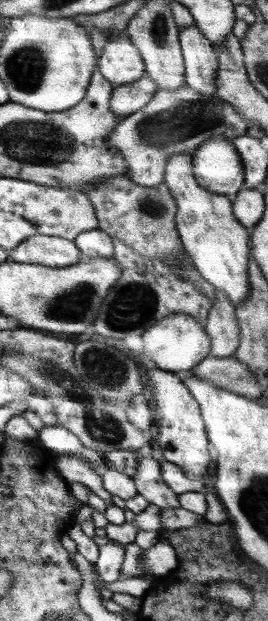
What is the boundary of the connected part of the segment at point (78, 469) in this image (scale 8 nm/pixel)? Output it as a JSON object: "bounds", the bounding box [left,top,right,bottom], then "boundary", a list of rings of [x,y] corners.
{"bounds":[54,453,114,504],"boundary":[[[75,453],[65,454],[56,463],[54,469],[59,472],[68,485],[73,482],[82,483],[90,491],[95,493],[95,495],[101,497],[106,504],[114,503],[112,495],[103,487],[101,473],[93,469],[90,463],[88,461],[85,462],[80,455]]]}

